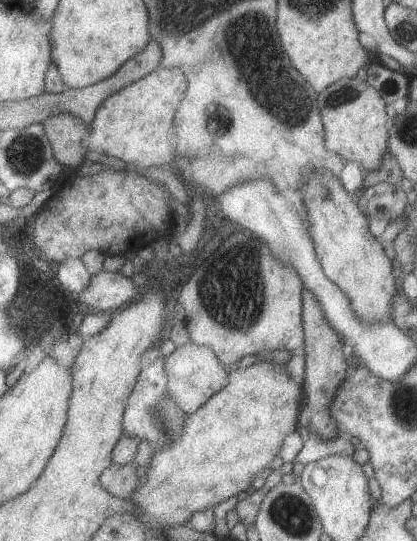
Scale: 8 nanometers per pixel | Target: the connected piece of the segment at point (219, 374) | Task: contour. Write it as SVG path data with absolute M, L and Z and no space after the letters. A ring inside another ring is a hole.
M191 341L177 346L166 358L166 370L169 372L170 396L186 415L195 413L212 395L227 387L229 383L229 370L219 361L211 347L198 346Z

